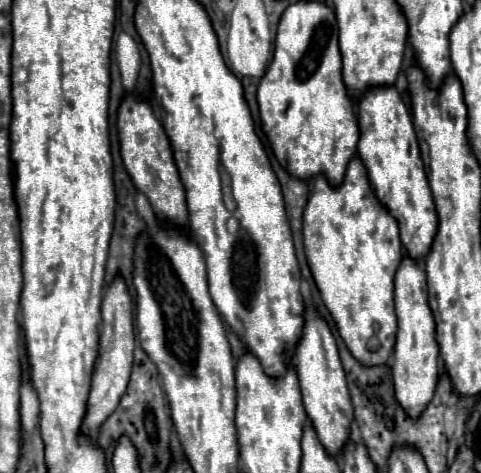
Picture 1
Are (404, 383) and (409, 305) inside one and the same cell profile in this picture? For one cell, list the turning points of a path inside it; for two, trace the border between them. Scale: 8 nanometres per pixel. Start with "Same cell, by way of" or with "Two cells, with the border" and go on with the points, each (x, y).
Same cell, by way of (401, 382), (406, 314)

